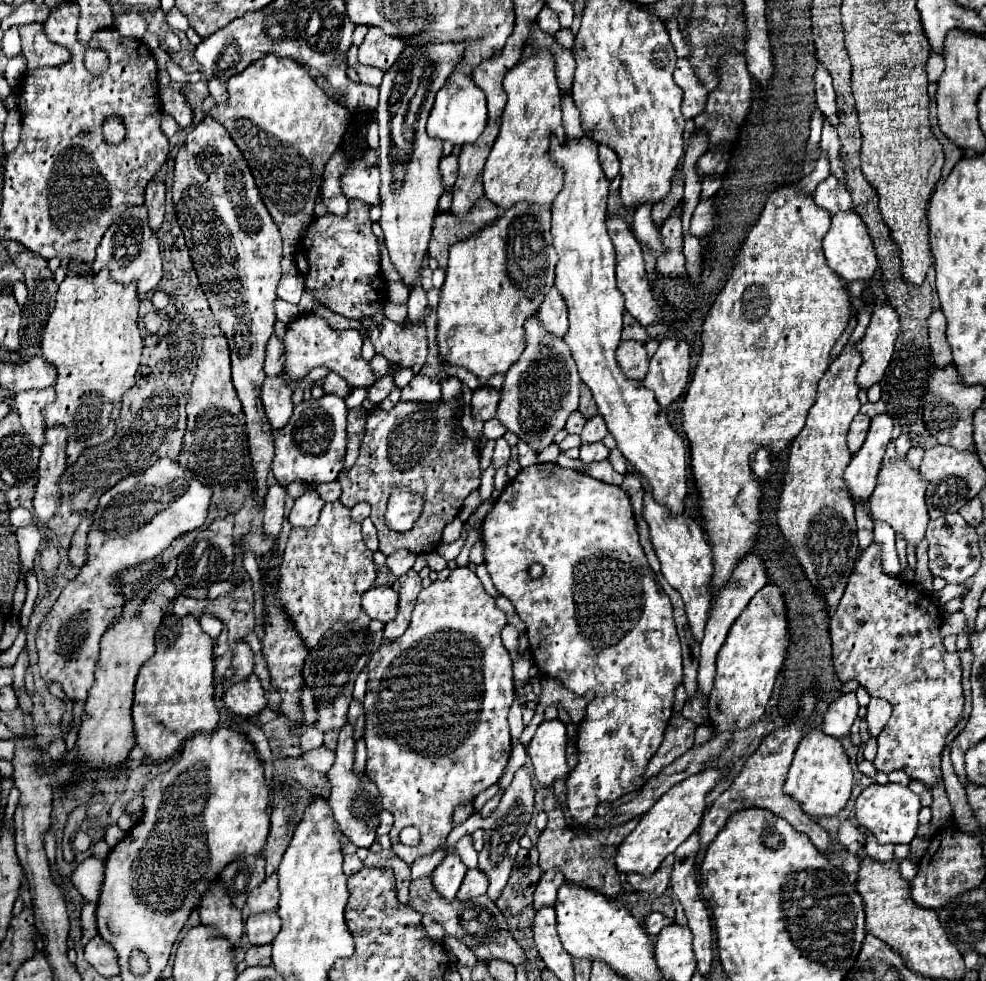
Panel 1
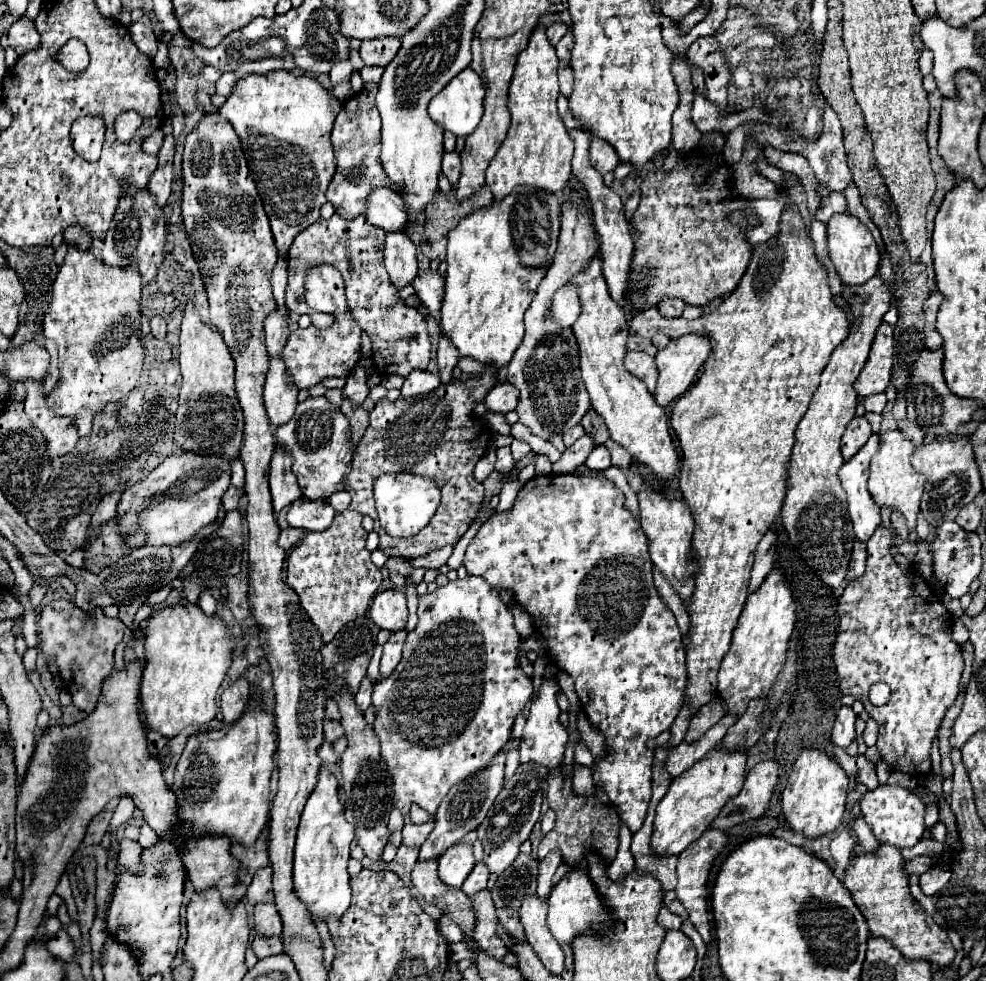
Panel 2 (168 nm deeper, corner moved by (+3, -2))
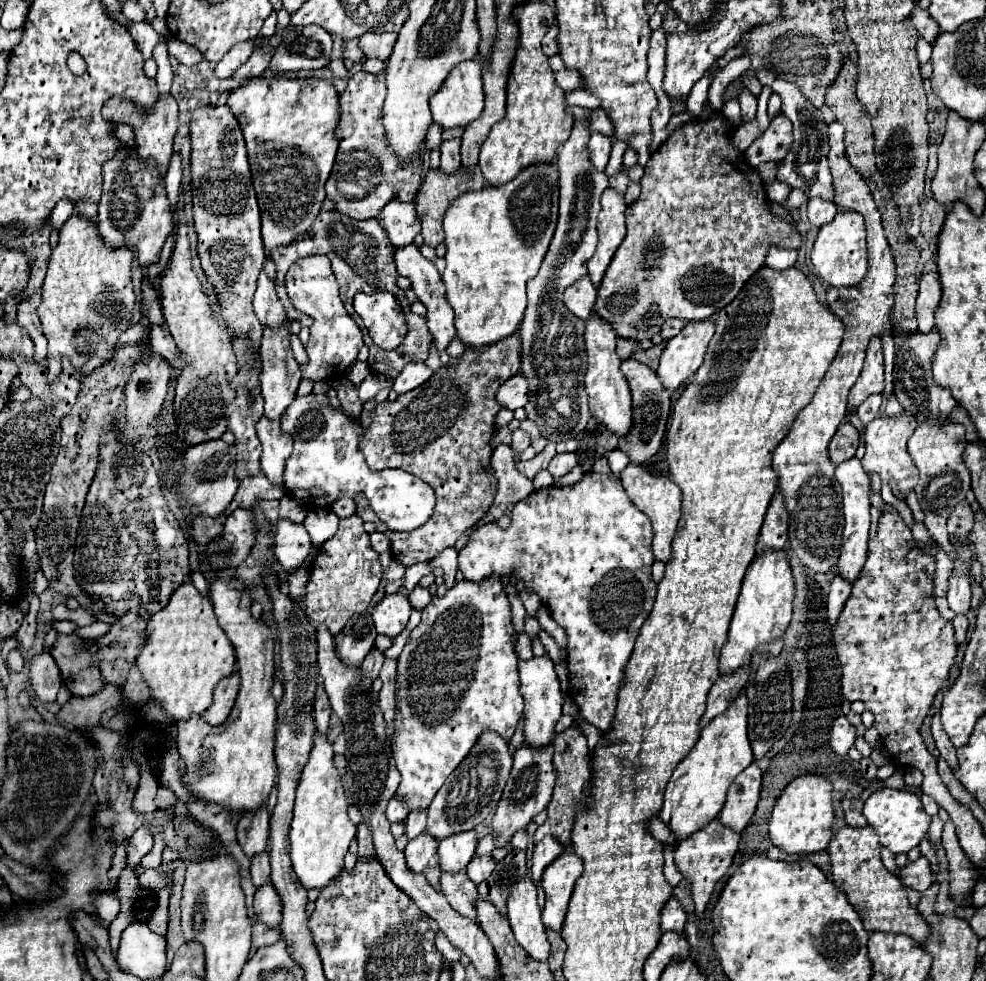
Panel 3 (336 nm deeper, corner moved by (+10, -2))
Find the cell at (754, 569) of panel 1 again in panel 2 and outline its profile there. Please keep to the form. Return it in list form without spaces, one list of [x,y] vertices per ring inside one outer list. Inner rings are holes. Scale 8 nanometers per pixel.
[[[770,530],[758,544],[756,548],[756,558],[754,558],[754,564],[752,564],[752,572],[750,572],[750,584],[748,584],[748,592],[756,592],[764,578],[768,576],[768,572],[772,570],[772,562],[774,562],[774,540],[776,540],[776,534],[774,530]]]

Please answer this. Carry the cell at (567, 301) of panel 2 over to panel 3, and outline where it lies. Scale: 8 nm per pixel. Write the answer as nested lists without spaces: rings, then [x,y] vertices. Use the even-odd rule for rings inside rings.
[[[587,276],[579,278],[573,286],[569,286],[563,294],[565,298],[565,306],[581,320],[587,320],[593,312],[593,304],[595,304],[595,286],[591,284],[591,280]]]

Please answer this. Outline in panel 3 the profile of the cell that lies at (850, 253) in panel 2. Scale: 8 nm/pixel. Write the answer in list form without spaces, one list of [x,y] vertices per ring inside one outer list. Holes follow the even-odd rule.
[[[847,210],[847,212],[839,212],[833,218],[833,222],[821,226],[813,244],[811,262],[815,272],[831,286],[857,286],[867,274],[867,246],[865,246],[863,216]]]

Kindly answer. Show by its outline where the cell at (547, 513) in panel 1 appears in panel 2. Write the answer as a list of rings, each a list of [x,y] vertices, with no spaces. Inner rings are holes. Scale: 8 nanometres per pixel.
[[[546,474],[546,476],[534,476],[532,480],[528,480],[522,490],[516,496],[516,502],[510,510],[506,512],[494,512],[478,530],[478,534],[472,538],[472,542],[468,544],[466,556],[464,556],[464,566],[468,570],[468,574],[472,576],[480,576],[484,578],[490,586],[494,586],[496,590],[510,590],[514,600],[532,616],[532,624],[536,630],[536,636],[544,638],[546,642],[546,656],[548,660],[564,670],[566,674],[572,676],[574,686],[576,686],[576,694],[580,698],[582,710],[584,714],[590,718],[590,722],[594,724],[594,728],[598,728],[598,732],[604,734],[606,738],[606,754],[596,758],[594,764],[590,766],[592,770],[592,780],[594,784],[598,784],[608,798],[612,800],[614,808],[620,814],[620,820],[632,830],[636,832],[646,816],[648,810],[648,802],[652,796],[652,762],[654,762],[654,748],[648,748],[648,740],[656,738],[660,732],[668,730],[676,718],[676,714],[680,712],[682,704],[684,704],[684,692],[686,692],[686,682],[688,682],[688,674],[686,674],[686,650],[676,626],[676,618],[674,614],[668,610],[668,606],[662,602],[658,590],[654,588],[652,582],[652,560],[648,556],[648,540],[640,528],[640,522],[634,520],[634,516],[624,508],[624,494],[604,476],[578,476],[578,474]],[[596,608],[596,614],[586,614],[586,610]]]

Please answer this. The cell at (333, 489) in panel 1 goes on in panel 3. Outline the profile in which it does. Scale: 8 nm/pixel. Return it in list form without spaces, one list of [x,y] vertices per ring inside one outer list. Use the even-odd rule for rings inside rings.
[[[339,498],[339,500],[331,506],[331,510],[333,510],[339,518],[345,518],[345,516],[355,514],[355,502],[349,500],[349,498]]]

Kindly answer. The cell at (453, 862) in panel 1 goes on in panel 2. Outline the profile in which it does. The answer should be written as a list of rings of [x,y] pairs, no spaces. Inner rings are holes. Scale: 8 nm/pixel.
[[[454,844],[438,858],[438,876],[446,886],[460,888],[470,870],[474,868],[472,846]]]

